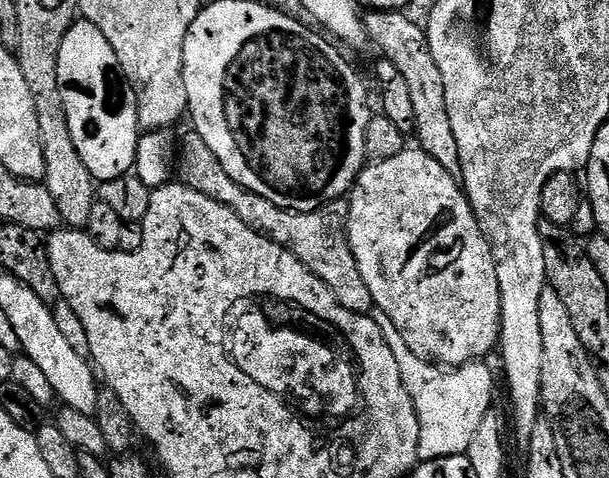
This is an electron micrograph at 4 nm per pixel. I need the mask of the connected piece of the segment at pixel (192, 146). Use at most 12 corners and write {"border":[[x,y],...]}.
{"border":[[196,131],[176,176],[289,252],[344,310],[375,311],[346,233],[349,199],[278,208]]}

